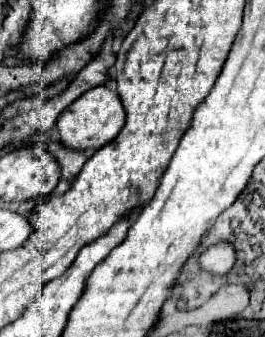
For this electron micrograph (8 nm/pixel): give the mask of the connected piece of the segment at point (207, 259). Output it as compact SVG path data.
M219 241L207 249L203 249L203 253L199 253L197 263L203 271L213 273L213 275L225 275L233 269L235 265L235 247L231 241Z

